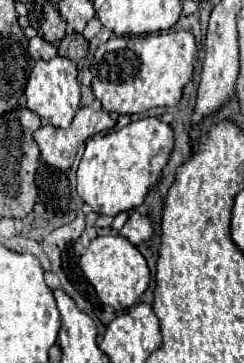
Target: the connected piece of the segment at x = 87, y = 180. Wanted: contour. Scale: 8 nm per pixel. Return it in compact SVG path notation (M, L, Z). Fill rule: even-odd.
M141 118L125 128L91 138L77 170L77 194L97 214L117 216L143 204L173 150L173 130L159 118Z

